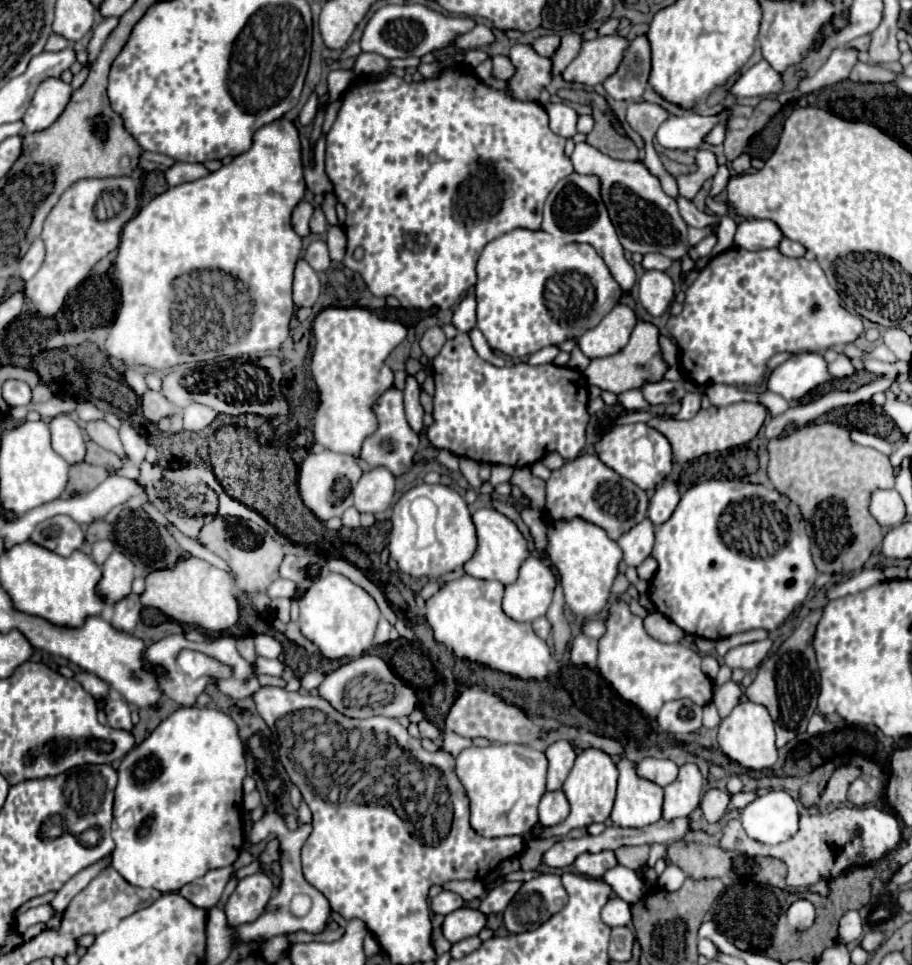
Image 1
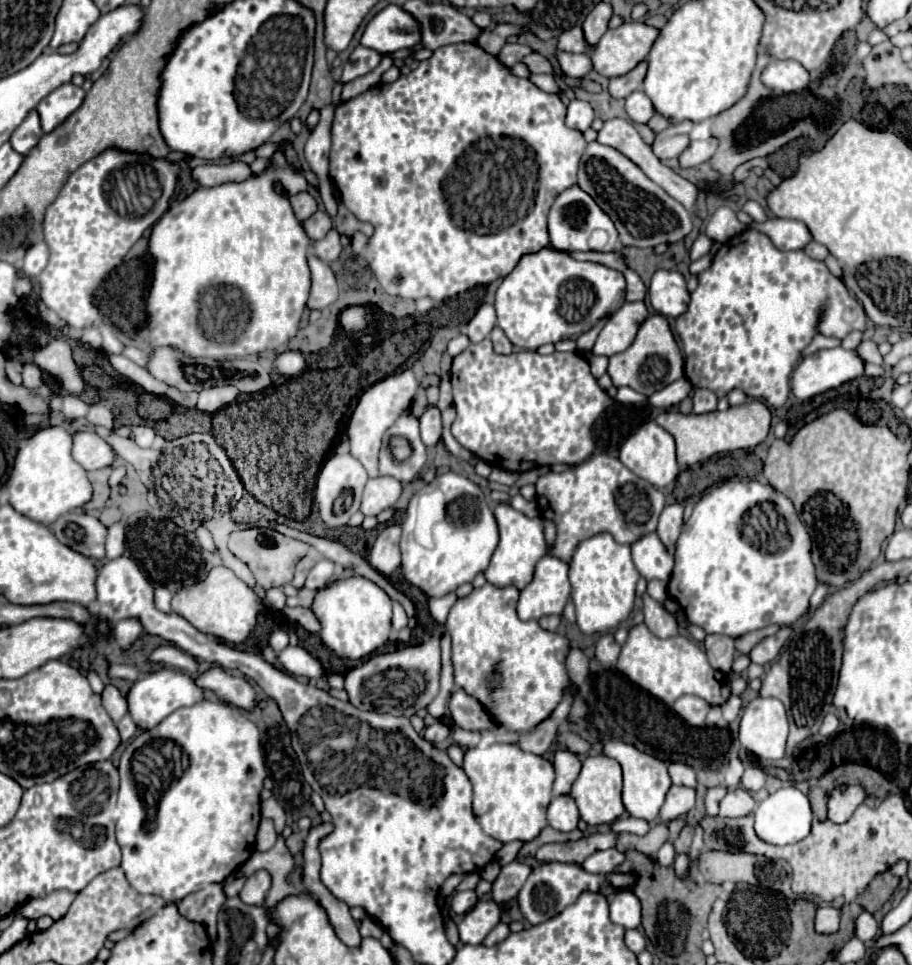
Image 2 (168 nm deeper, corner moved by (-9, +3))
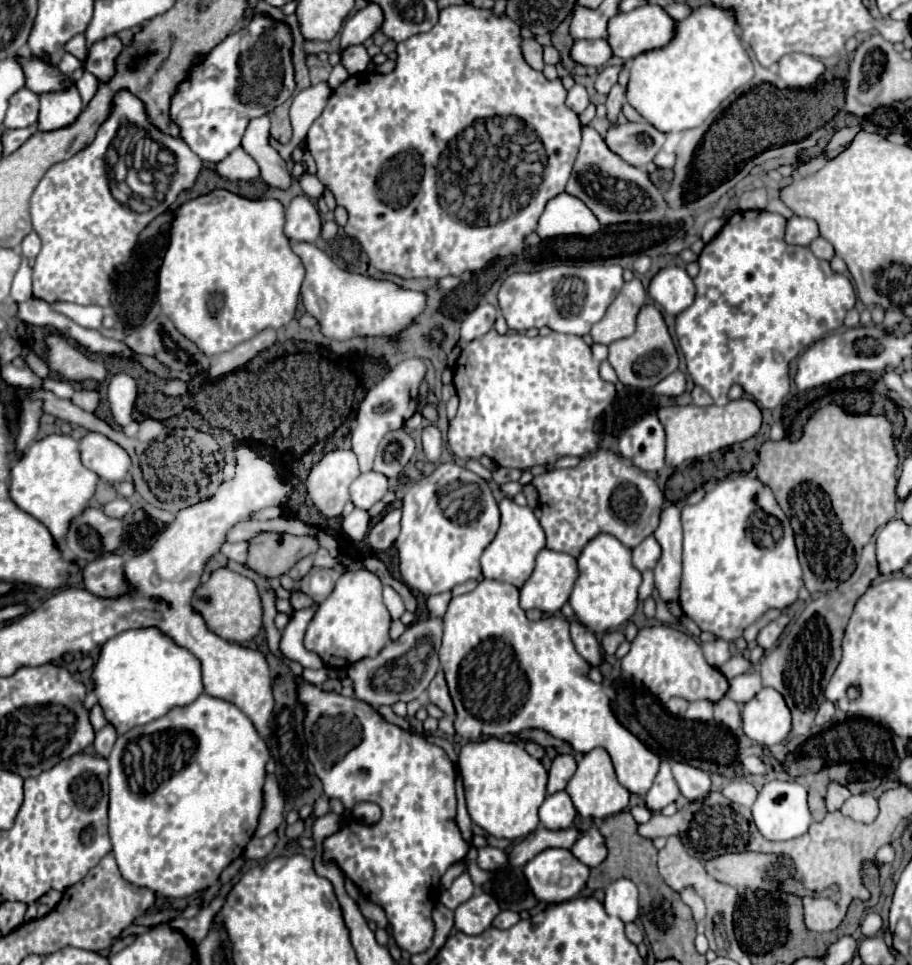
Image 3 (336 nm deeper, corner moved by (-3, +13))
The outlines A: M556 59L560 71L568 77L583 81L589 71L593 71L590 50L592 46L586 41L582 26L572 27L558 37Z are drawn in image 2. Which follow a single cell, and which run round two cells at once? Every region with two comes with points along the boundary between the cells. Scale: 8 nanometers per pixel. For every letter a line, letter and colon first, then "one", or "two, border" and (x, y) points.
A: two, border (558, 51), (574, 52), (589, 52)

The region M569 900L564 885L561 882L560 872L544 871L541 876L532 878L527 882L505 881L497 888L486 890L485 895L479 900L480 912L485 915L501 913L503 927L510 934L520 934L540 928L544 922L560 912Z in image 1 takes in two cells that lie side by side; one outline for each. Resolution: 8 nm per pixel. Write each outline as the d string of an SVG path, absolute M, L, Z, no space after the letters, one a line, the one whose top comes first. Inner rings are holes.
M544 871L541 876L523 882L520 890L503 912L503 927L510 934L520 934L540 928L544 922L560 912L569 900L564 885L561 882L560 872Z
M505 881L497 888L486 890L485 895L479 900L478 906L480 912L485 915L501 913L507 908L508 904L514 898L516 892L520 890L523 882Z

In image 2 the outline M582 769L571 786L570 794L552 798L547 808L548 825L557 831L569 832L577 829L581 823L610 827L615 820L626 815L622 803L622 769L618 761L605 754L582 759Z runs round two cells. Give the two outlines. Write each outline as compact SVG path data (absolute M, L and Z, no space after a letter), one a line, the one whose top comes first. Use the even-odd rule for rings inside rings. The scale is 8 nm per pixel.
M605 754L582 759L582 769L577 779L571 786L570 797L575 800L580 813L581 823L587 825L603 825L610 827L615 820L626 815L625 806L622 803L622 769L618 761L606 757Z
M568 795L552 798L547 808L548 825L557 831L569 832L581 825L575 800Z

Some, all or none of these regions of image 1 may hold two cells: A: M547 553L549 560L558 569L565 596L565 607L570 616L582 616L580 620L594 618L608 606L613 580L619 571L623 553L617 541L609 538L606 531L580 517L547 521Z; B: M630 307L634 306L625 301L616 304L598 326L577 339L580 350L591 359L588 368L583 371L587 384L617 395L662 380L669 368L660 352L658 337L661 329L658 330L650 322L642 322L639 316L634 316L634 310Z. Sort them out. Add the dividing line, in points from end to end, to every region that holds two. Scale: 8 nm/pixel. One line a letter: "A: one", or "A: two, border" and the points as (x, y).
A: one
B: two, border (639, 319), (631, 329), (628, 340), (616, 353), (591, 359)

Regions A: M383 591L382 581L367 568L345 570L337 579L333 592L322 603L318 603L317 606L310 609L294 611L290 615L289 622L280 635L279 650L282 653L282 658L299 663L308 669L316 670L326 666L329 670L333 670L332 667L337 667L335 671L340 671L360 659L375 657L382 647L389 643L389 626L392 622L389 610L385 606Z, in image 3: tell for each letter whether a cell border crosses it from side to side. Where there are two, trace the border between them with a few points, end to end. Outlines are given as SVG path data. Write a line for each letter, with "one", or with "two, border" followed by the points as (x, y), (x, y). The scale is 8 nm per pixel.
A: two, border (315, 607), (312, 617), (306, 626), (303, 641), (323, 661), (324, 665)

